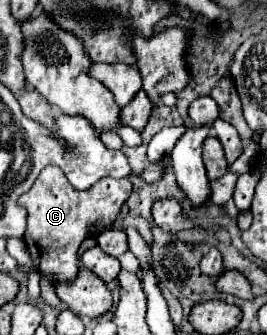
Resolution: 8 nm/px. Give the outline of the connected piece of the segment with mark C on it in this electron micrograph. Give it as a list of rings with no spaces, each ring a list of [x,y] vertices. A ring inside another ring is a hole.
[[[46,166],[36,178],[34,186],[20,196],[20,204],[28,210],[28,228],[26,228],[26,246],[32,258],[32,268],[36,272],[52,274],[54,282],[72,280],[78,274],[78,248],[84,238],[92,236],[90,226],[94,222],[104,222],[110,226],[122,204],[132,192],[128,178],[112,180],[102,178],[88,190],[74,190],[64,178],[64,172],[58,166]]]

